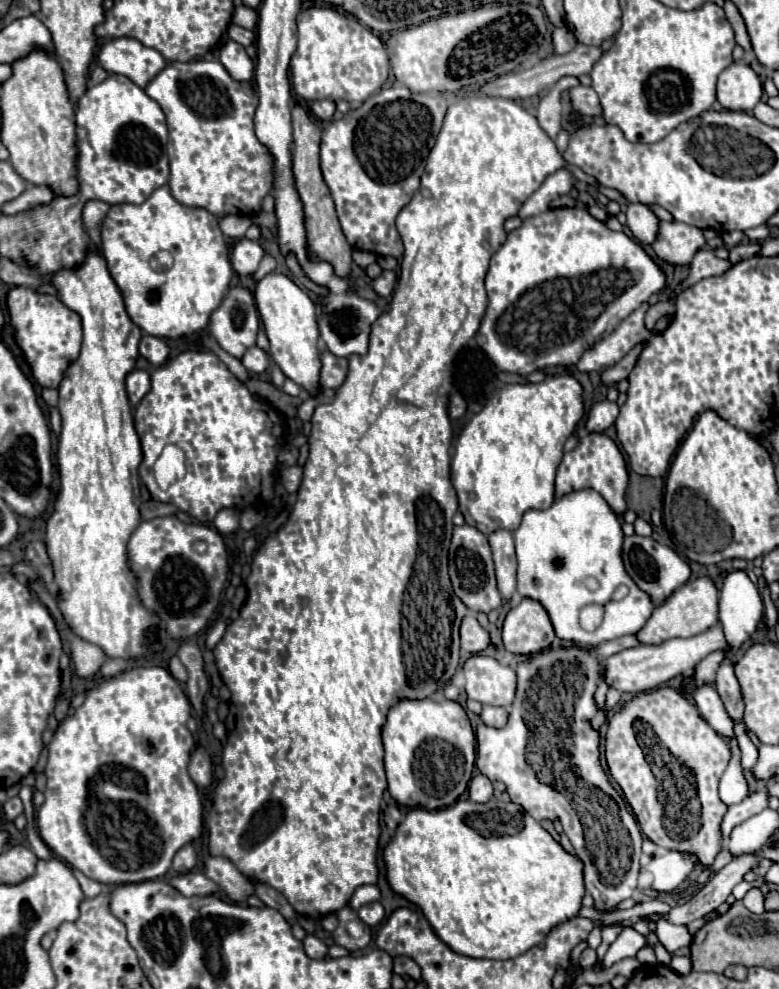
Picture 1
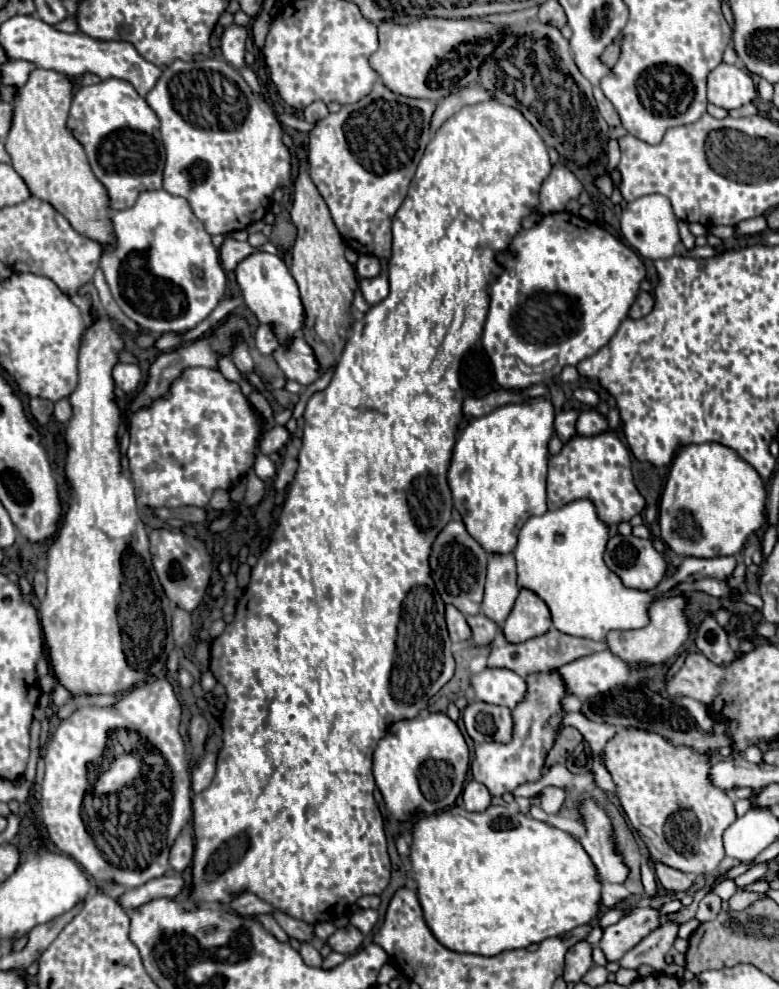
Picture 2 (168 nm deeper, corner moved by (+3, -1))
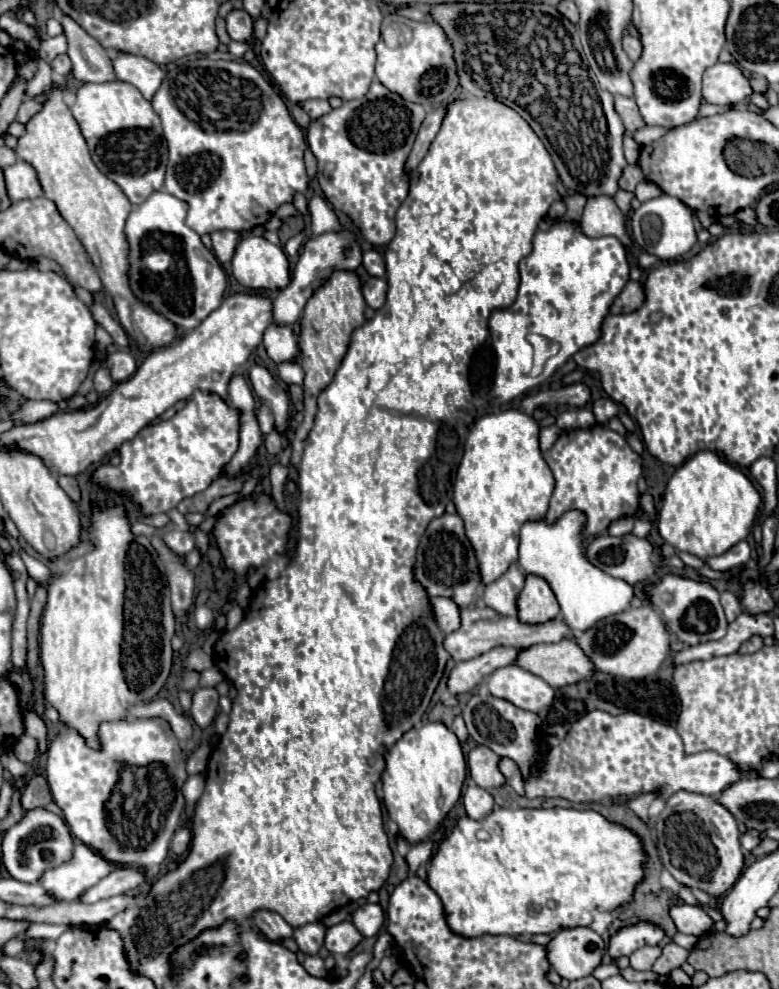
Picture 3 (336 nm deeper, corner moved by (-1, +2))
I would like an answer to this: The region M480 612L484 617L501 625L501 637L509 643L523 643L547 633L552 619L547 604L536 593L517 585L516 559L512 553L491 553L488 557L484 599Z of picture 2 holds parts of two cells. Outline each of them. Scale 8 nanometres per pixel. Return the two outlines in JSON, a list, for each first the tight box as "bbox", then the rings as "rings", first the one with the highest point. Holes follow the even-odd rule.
[{"bbox":[480,553,519,625],"rings":[[[512,553],[489,554],[484,599],[480,609],[483,616],[501,625],[513,610],[519,593],[514,555]]]},{"bbox":[501,588,552,643],"rings":[[[520,588],[513,610],[501,624],[501,637],[509,643],[523,643],[547,633],[552,619],[547,604],[536,593]]]}]

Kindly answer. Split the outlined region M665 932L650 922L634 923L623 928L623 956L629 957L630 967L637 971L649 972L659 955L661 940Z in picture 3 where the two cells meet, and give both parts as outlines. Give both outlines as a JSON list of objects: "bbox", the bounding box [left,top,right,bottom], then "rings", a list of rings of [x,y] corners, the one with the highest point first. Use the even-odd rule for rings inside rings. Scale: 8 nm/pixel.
[{"bbox":[623,922,666,956],"rings":[[[650,922],[634,923],[623,928],[623,956],[631,954],[645,946],[655,946],[666,937],[665,932]]]},{"bbox":[629,945,661,972],"rings":[[[659,945],[639,948],[629,957],[630,967],[637,971],[649,972],[652,970],[653,964],[659,958],[659,955],[661,955]]]}]

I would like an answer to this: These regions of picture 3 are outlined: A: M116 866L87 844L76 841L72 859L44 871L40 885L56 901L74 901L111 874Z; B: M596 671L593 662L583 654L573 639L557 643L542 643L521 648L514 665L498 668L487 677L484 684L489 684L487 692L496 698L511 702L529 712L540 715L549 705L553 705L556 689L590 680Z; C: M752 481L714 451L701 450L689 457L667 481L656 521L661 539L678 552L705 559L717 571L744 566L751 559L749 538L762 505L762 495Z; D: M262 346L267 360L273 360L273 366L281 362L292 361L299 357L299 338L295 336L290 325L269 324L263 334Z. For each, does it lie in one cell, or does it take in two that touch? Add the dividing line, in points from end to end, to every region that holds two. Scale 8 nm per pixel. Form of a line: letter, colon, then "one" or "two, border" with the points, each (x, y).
A: one
B: two, border (513, 665), (518, 665), (538, 675), (555, 689)
C: two, border (748, 539), (741, 539), (719, 555), (705, 559)
D: one

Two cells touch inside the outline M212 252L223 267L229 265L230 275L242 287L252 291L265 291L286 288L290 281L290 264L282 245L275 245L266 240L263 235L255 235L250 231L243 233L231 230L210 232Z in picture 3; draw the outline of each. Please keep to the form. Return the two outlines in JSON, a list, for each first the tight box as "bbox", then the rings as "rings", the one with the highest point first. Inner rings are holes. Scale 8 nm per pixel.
[{"bbox":[210,230,239,267],"rings":[[[231,230],[210,232],[212,252],[223,267],[229,265],[239,243],[239,233]]]},{"bbox":[228,231,290,291],"rings":[[[250,231],[239,233],[239,243],[233,253],[228,268],[230,275],[233,276],[237,283],[242,287],[252,291],[265,291],[286,288],[290,281],[290,264],[288,256],[282,249],[282,245],[275,245],[266,240],[263,235],[255,235]]]}]

